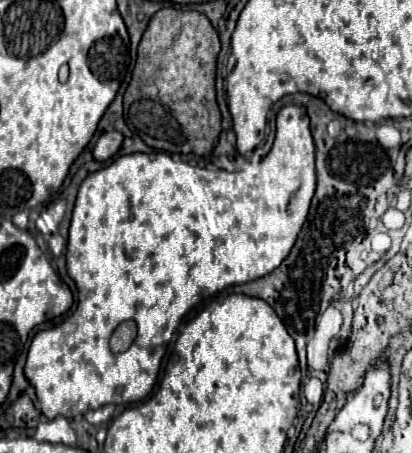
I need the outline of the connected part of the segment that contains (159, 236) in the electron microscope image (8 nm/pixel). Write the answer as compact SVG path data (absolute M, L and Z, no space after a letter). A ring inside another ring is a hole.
M288 105L282 107L278 117L276 117L276 139L272 145L272 151L254 167L244 169L240 173L228 173L222 169L210 171L210 169L202 169L202 167L192 167L188 163L182 161L172 161L172 157L168 157L166 153L134 153L134 155L122 155L116 161L112 161L108 167L88 175L80 189L78 189L78 197L76 197L76 205L72 211L72 223L70 223L70 237L66 244L66 267L68 267L68 275L74 277L74 283L78 287L78 307L76 311L64 319L60 325L40 331L34 335L30 349L28 349L28 359L26 359L26 367L24 373L28 377L31 386L36 392L36 397L40 401L40 409L48 419L54 419L58 415L64 417L74 417L78 413L86 413L108 405L108 403L136 403L146 399L154 385L156 385L156 377L158 377L158 369L162 363L162 357L166 353L168 343L172 341L172 335L176 333L176 329L182 323L182 317L198 303L202 303L202 299L212 297L220 291L224 291L230 285L242 285L242 283L250 283L254 279L260 279L264 275L268 275L270 271L278 269L282 265L282 261L286 259L286 255L292 251L302 225L308 217L310 211L310 201L314 197L316 191L316 167L314 167L314 139L310 133L310 119L306 115L304 107L296 107L296 105ZM134 319L138 325L138 337L134 339L134 343L122 351L122 353L112 353L108 347L110 335L112 331L122 323Z

